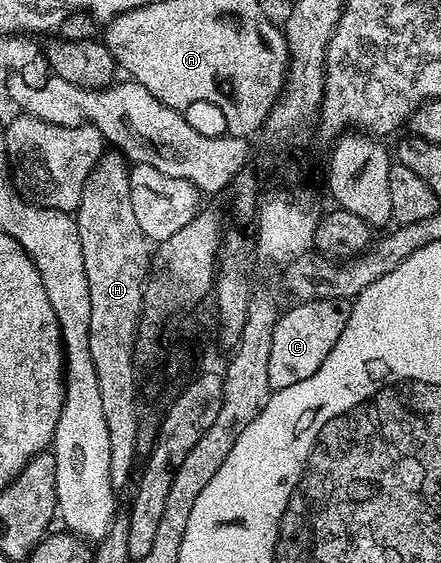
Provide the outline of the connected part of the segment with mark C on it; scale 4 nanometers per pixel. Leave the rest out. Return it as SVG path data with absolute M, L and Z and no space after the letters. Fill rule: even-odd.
M303 299L303 304L279 315L272 330L272 350L268 354L268 382L271 389L293 386L298 380L310 377L324 366L328 350L336 346L340 334L344 334L350 317L350 300Z

